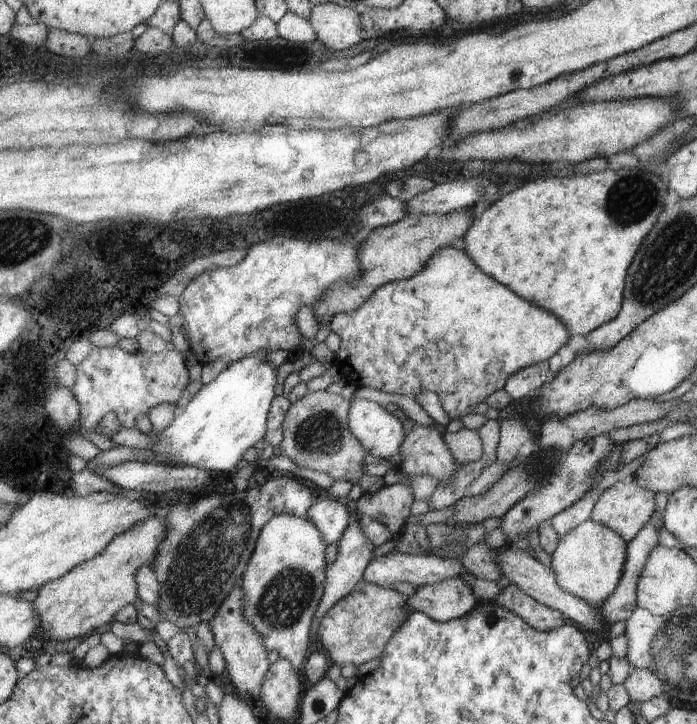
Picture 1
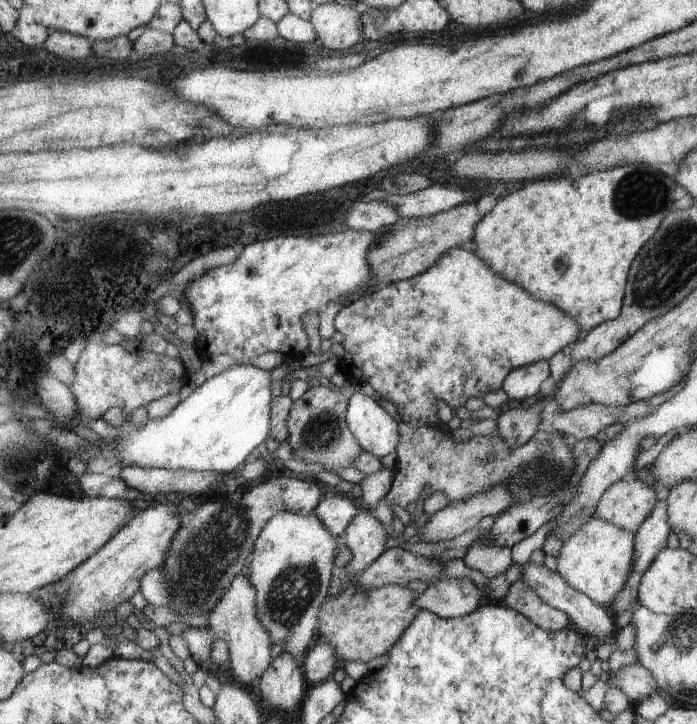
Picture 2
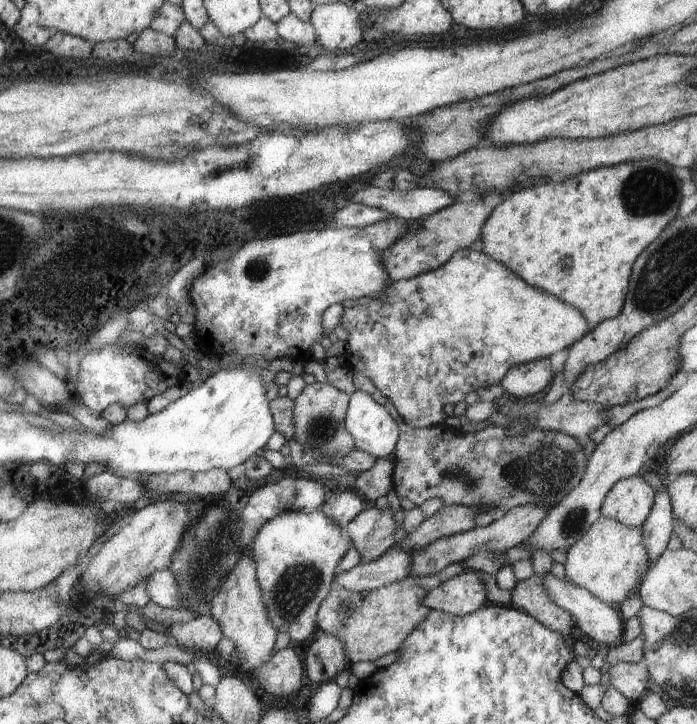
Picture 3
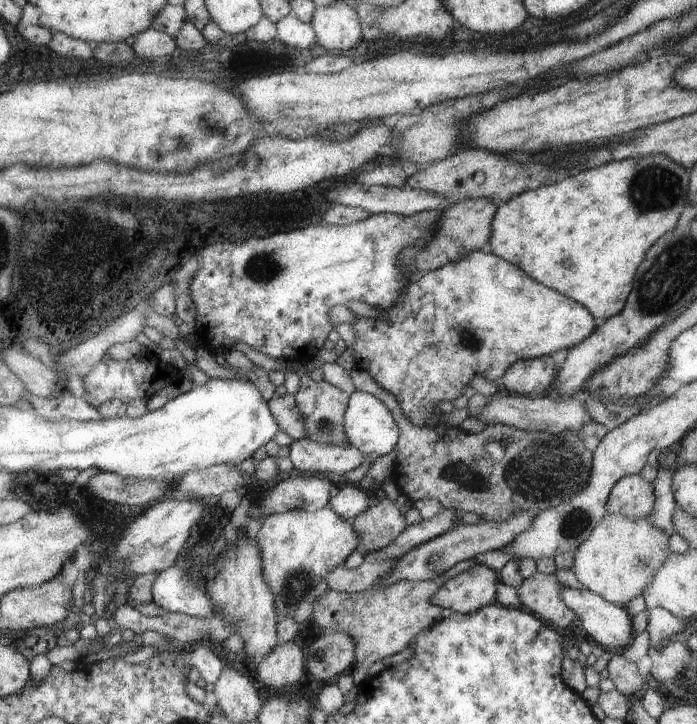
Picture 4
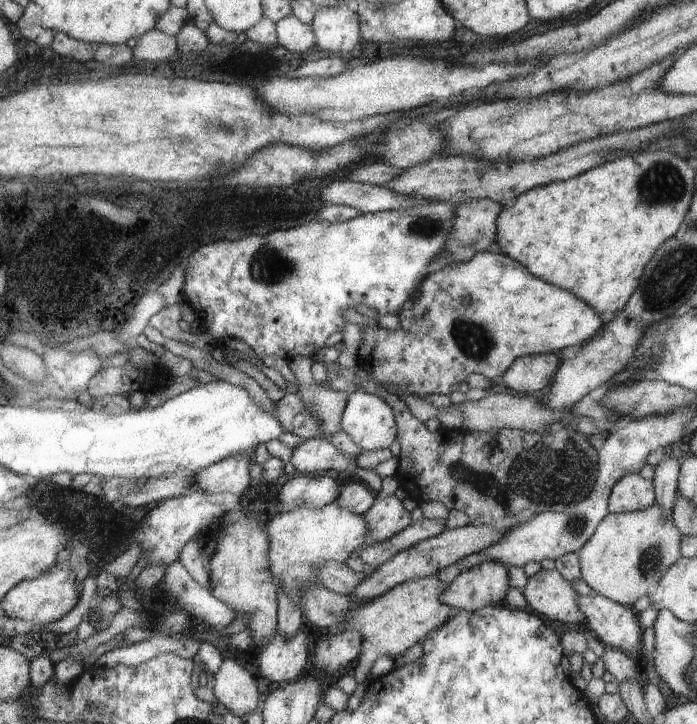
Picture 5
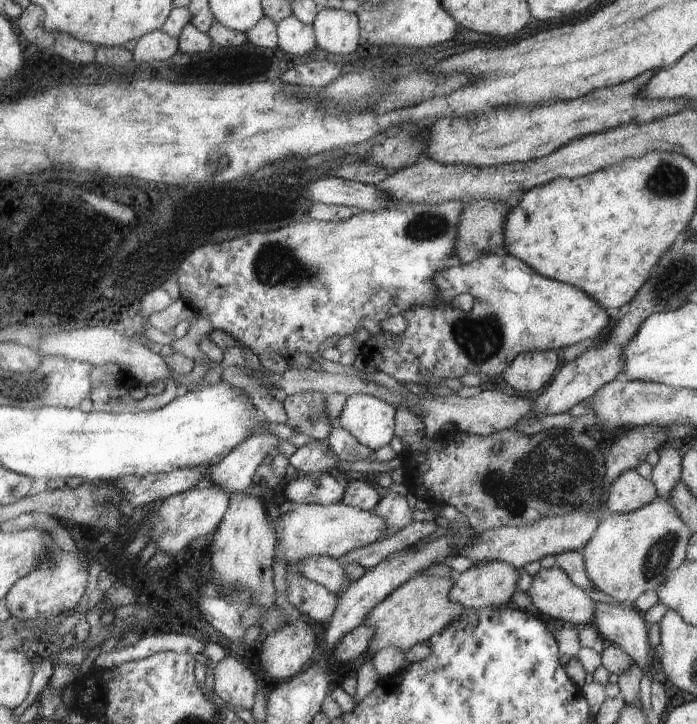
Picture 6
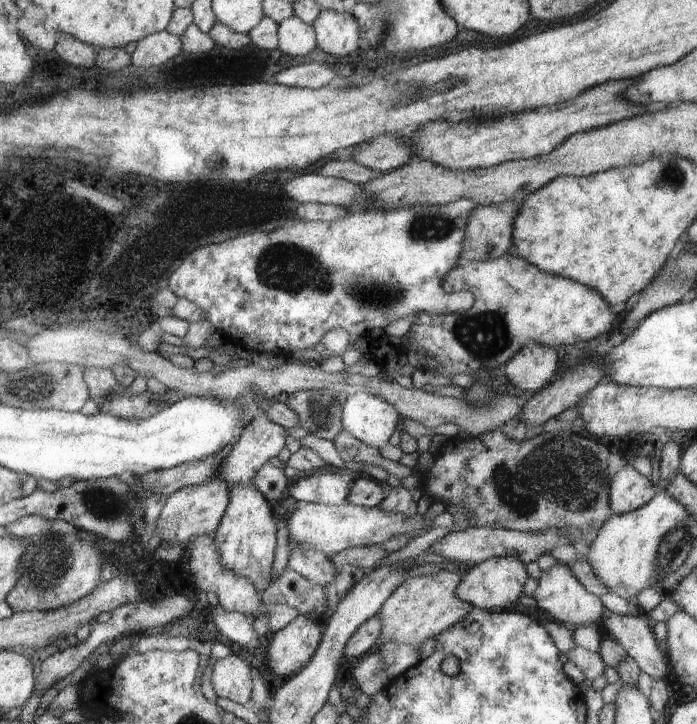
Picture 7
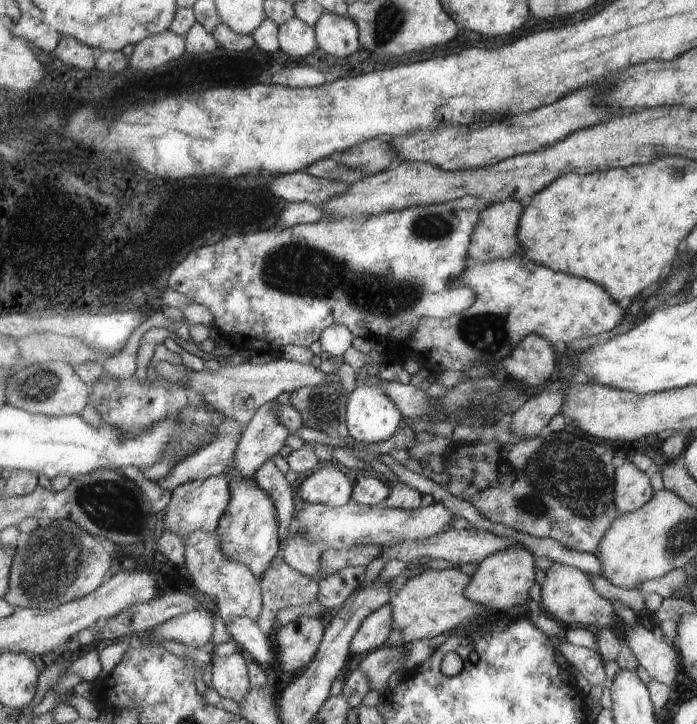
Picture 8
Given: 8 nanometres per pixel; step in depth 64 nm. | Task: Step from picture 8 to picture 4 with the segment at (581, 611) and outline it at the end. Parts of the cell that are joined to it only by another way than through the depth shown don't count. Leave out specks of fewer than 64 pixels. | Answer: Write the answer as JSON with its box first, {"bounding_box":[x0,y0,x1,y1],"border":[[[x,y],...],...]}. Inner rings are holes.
{"bounding_box":[517,571,576,630],"border":[[[538,571],[517,588],[520,607],[527,608],[554,628],[566,630],[576,620],[576,615],[564,604],[562,592],[556,573],[545,575]]]}

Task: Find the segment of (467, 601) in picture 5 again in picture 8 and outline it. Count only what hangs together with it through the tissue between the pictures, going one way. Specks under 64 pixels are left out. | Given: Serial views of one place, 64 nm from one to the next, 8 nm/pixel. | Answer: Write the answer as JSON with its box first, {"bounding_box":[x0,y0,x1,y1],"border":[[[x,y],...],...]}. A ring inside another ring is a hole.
{"bounding_box":[464,545,537,612],"border":[[[512,545],[490,555],[482,563],[477,564],[476,570],[470,577],[471,582],[464,592],[466,598],[496,612],[506,612],[508,608],[526,603],[532,586],[536,584],[534,580],[534,571],[537,568],[534,564],[535,560],[536,556],[520,545]]]}

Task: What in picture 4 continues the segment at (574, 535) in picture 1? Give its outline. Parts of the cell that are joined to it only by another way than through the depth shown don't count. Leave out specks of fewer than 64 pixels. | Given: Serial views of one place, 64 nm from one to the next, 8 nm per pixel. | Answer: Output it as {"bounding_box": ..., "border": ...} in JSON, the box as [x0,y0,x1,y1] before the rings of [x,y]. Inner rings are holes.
{"bounding_box":[571,514,672,607],"border":[[[606,514],[599,520],[588,540],[574,551],[571,570],[584,588],[612,604],[625,607],[630,600],[650,587],[659,568],[672,556],[668,549],[669,540],[667,533],[658,528],[650,516],[636,519]]]}

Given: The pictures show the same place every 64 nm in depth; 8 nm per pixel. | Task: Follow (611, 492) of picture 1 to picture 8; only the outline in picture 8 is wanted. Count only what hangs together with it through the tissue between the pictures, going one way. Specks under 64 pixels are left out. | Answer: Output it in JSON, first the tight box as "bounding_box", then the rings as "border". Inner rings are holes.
{"bounding_box":[615,460,654,514],"border":[[[630,460],[615,472],[615,504],[619,512],[626,514],[650,502],[654,490],[648,475],[636,468]]]}

